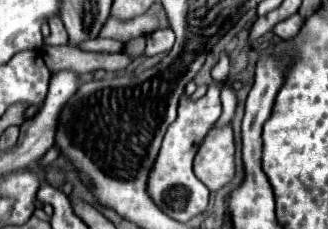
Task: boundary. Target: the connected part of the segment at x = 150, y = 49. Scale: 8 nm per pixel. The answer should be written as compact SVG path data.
M170 27L158 29L152 35L148 35L148 45L144 55L158 55L158 53L168 53L174 45L174 31Z

